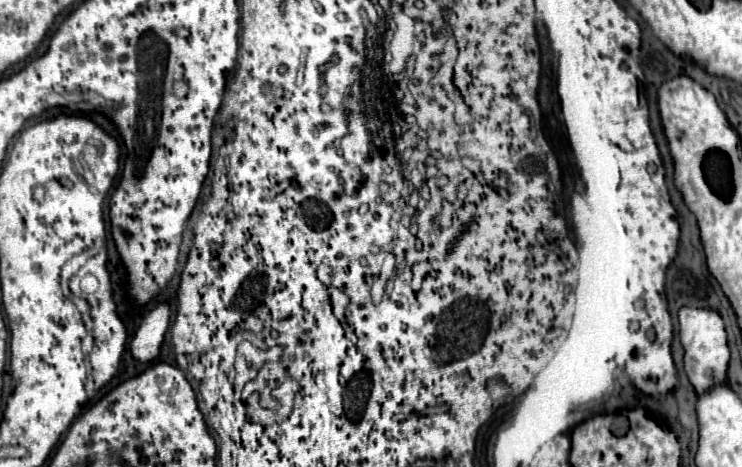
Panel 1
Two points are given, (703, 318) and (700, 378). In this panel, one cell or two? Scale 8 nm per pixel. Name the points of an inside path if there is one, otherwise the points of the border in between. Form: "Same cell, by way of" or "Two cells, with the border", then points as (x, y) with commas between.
Same cell, by way of (695, 351), (702, 365)

